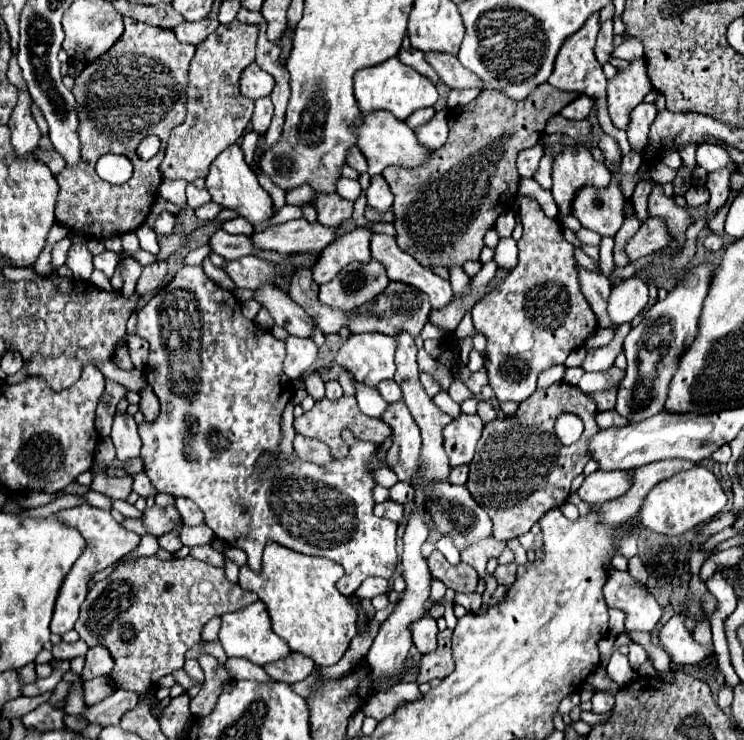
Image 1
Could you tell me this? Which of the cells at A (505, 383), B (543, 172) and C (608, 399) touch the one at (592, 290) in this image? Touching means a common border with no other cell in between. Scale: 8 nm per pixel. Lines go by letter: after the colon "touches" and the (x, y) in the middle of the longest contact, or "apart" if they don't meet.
A: touches (585, 296)
B: apart
C: apart

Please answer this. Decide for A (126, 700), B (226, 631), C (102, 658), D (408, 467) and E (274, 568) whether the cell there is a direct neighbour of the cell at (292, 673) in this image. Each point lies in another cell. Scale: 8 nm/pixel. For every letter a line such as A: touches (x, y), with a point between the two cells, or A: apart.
A: apart
B: touches (277, 660)
C: apart
D: apart
E: touches (305, 655)

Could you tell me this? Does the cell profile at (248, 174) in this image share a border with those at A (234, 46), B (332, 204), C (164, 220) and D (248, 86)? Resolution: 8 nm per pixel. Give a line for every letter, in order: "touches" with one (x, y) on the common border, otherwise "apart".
A: touches (216, 157)
B: apart
C: apart
D: apart

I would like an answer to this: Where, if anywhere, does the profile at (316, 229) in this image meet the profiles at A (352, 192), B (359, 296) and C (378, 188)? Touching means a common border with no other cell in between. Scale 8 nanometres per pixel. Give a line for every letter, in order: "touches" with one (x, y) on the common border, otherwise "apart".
A: apart
B: apart
C: apart

